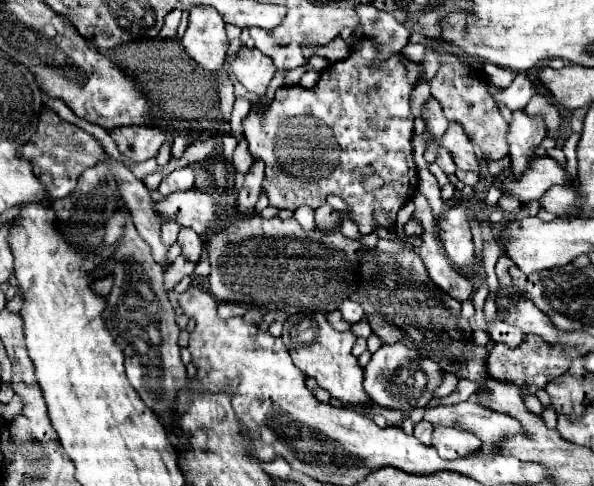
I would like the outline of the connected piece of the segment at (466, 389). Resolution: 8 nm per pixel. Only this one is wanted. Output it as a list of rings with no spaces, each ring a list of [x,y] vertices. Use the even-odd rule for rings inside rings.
[[[460,381],[458,387],[456,387],[456,391],[450,395],[448,401],[456,401],[456,403],[460,403],[460,401],[470,399],[470,395],[474,395],[474,393],[476,393],[476,385],[474,385],[472,381]]]

